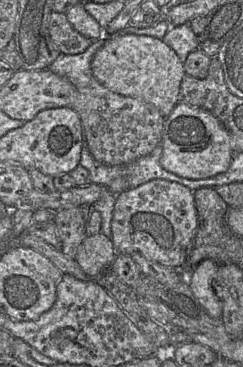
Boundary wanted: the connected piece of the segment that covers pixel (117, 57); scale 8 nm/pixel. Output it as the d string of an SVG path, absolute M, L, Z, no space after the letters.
M134 34L104 36L104 43L95 53L91 68L94 78L102 86L121 96L136 98L153 105L165 119L179 102L179 90L185 75L183 63L177 54L160 39Z

